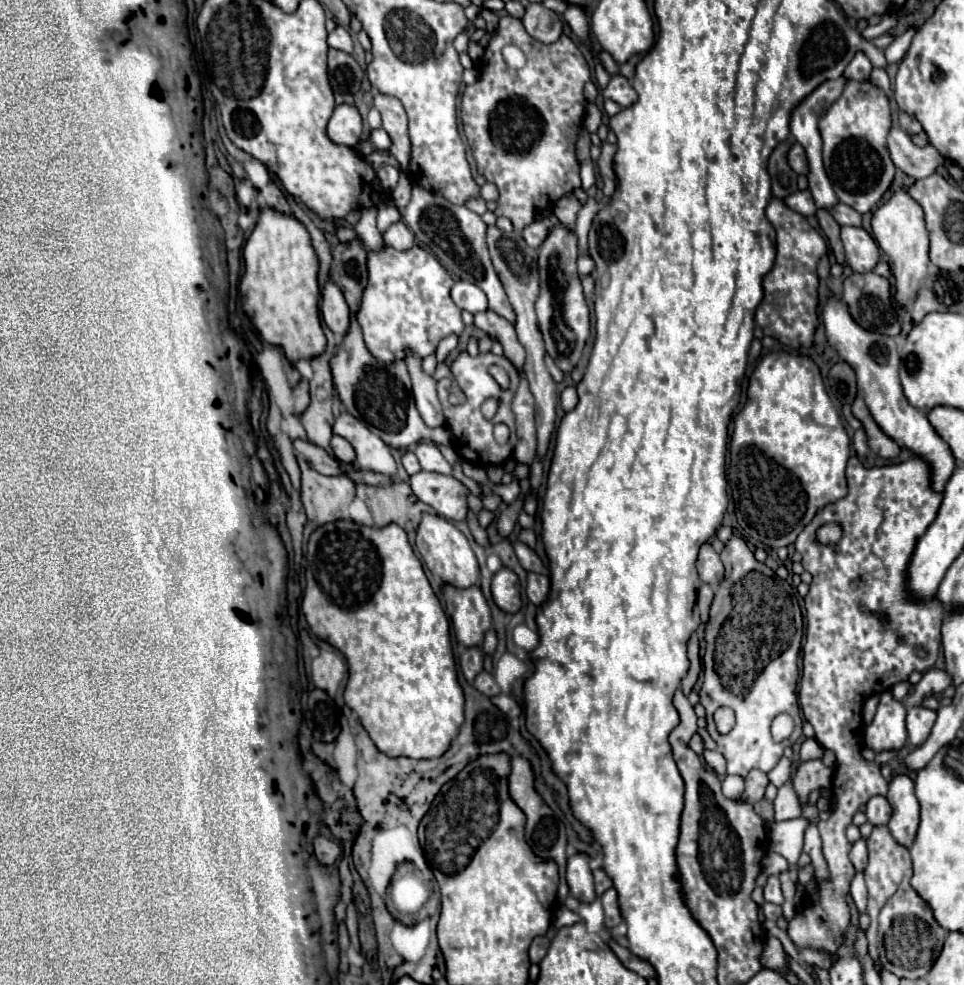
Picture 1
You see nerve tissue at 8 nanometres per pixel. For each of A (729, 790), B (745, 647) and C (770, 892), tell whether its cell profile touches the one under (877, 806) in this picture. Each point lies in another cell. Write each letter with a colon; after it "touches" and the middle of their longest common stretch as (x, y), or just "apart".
A: apart
B: apart
C: apart

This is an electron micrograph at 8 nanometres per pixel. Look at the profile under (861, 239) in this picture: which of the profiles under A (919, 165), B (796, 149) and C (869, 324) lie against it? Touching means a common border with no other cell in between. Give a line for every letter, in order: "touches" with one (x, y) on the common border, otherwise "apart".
A: apart
B: apart
C: touches (861, 272)

